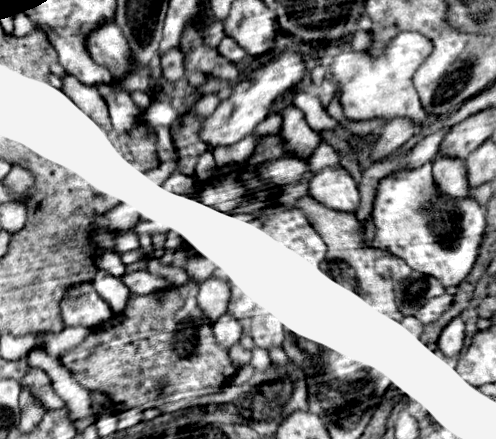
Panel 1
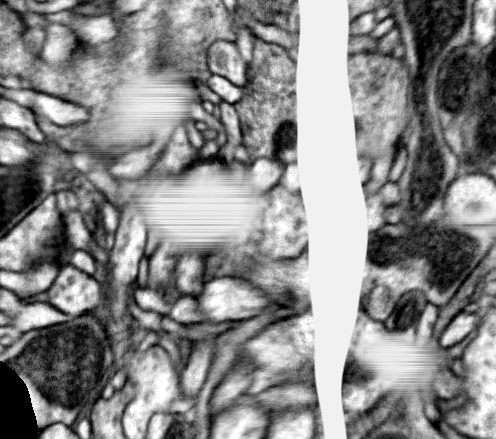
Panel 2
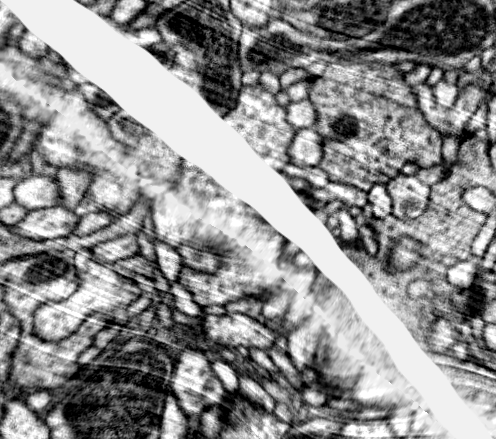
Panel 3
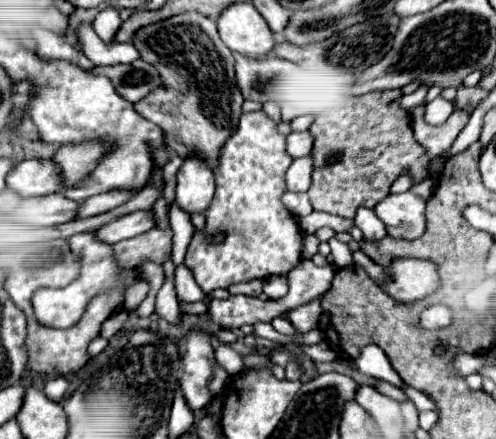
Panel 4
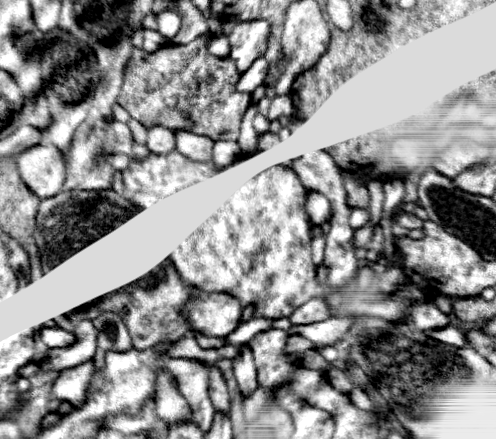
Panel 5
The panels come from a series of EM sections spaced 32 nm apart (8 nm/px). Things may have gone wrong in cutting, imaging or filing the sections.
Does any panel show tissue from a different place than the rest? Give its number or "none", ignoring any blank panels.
none

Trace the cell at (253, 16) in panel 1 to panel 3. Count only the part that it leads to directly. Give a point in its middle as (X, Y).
(195, 385)

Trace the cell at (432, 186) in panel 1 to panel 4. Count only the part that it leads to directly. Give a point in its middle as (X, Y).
(70, 104)

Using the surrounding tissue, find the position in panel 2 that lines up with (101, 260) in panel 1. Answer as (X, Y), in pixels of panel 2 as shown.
(197, 84)

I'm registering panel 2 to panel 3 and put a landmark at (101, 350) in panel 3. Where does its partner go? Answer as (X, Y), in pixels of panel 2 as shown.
(110, 380)

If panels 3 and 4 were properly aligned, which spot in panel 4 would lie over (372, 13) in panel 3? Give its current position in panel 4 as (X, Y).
(379, 41)

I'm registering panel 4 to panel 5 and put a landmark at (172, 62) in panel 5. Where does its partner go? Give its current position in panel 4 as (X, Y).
(392, 130)

